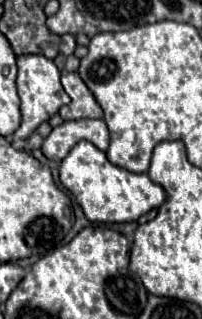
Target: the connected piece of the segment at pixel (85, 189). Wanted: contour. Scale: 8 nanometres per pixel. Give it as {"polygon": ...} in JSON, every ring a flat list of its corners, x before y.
{"polygon":[[79,141,59,167,61,183,75,195,85,217,91,223,127,223,159,207,165,201,161,185,153,183,145,173,131,173,107,161,105,153,89,141]]}

